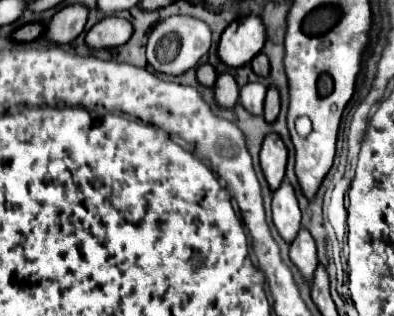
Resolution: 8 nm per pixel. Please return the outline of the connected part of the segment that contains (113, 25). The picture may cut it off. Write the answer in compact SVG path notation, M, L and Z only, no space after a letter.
M117 16L103 18L99 24L95 24L87 36L85 44L93 50L103 50L103 48L117 48L123 46L133 34L133 26Z

